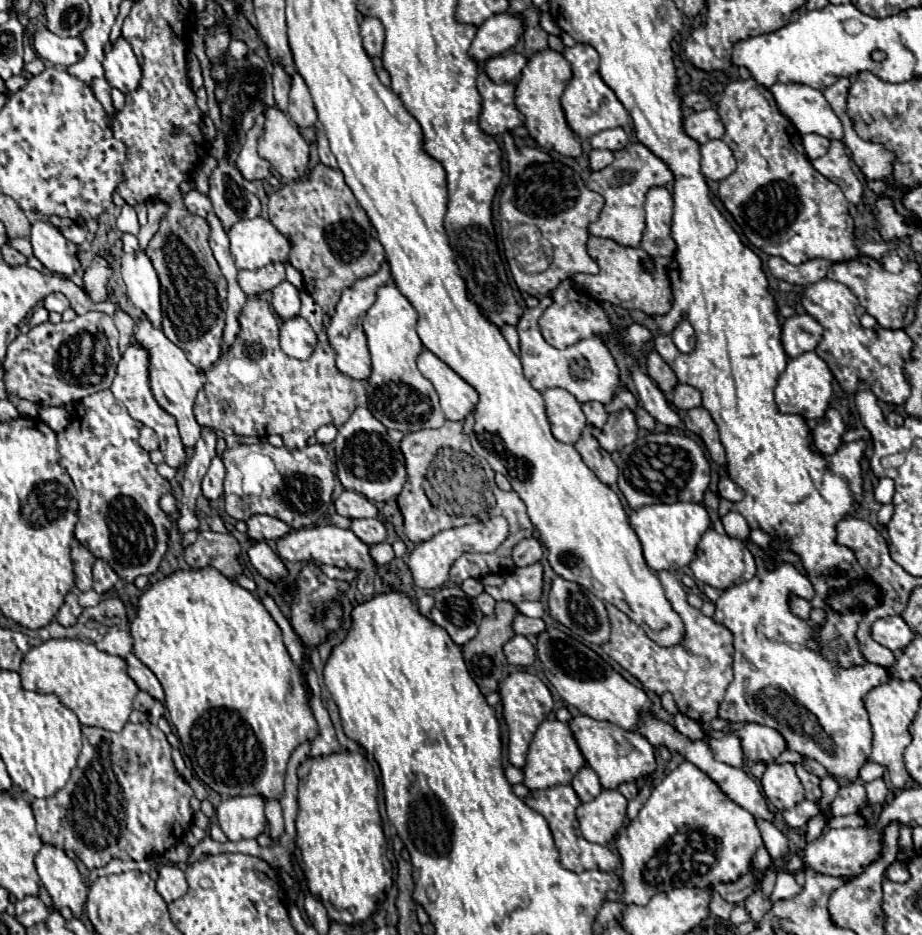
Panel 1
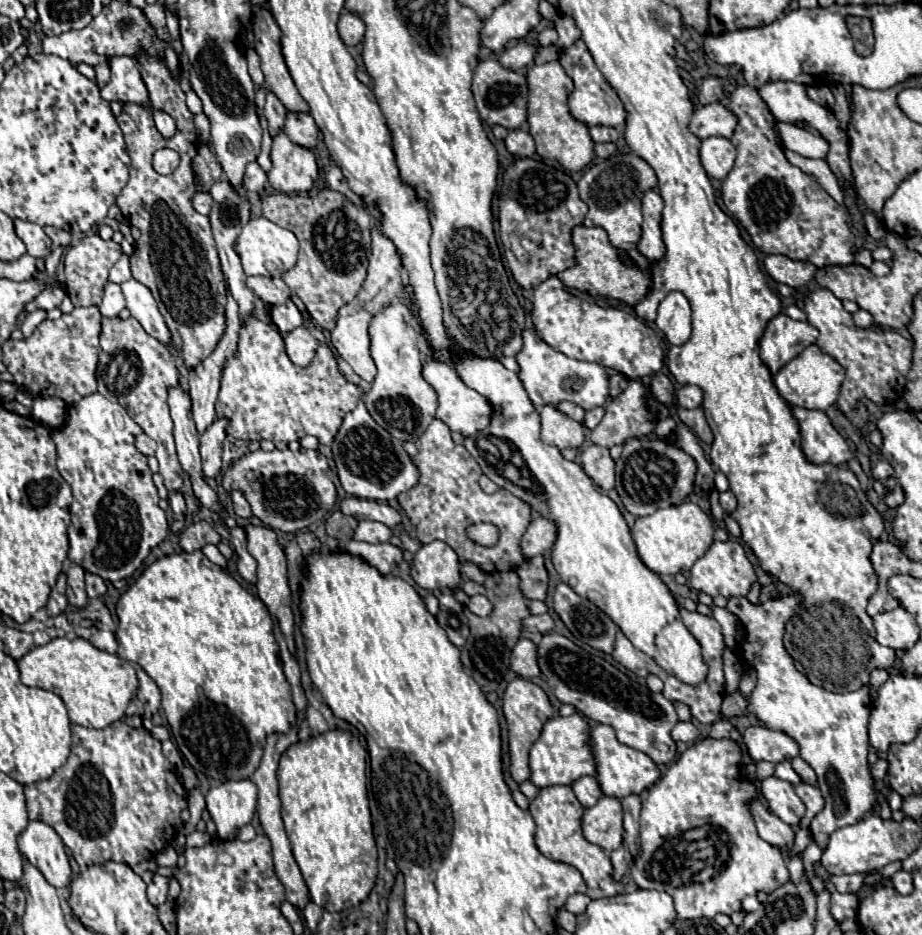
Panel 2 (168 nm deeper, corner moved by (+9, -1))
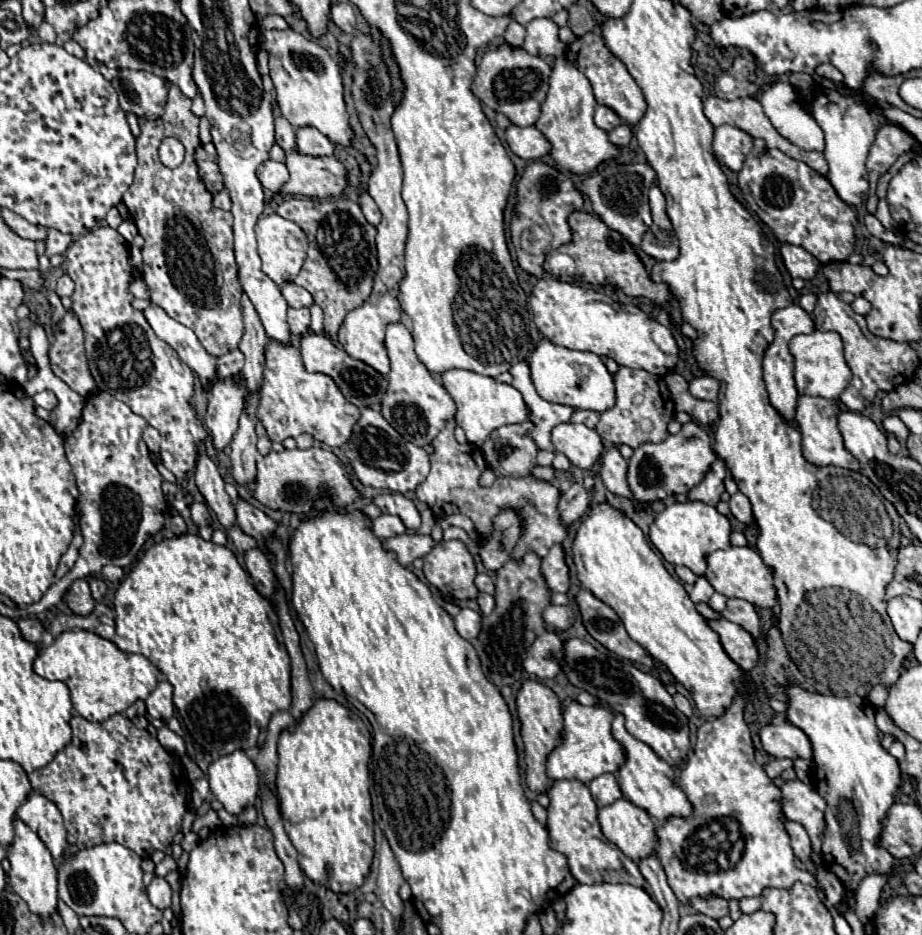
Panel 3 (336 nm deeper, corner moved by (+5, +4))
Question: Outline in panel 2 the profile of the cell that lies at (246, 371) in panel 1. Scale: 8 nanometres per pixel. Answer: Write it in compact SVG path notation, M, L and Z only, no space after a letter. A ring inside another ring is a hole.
M248 318L240 328L238 356L228 360L216 400L216 414L230 420L228 434L242 440L272 440L278 450L312 434L320 444L332 444L342 418L354 410L362 388L348 382L336 366L334 354L325 343L317 349L314 362L306 368L294 366L286 354L284 340L274 326Z

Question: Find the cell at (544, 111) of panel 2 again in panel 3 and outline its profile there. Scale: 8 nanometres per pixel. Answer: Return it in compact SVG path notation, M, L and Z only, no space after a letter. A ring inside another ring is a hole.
M556 57L548 85L550 89L542 103L542 113L536 121L536 129L542 131L542 135L550 141L550 155L554 157L554 161L570 173L582 175L596 169L602 161L616 157L618 149L610 145L608 135L594 125L592 117L596 109L596 99L592 93L592 85L566 57Z

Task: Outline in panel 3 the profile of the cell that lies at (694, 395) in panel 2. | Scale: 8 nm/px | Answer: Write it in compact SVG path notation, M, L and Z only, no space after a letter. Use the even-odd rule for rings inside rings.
M696 377L694 381L690 381L690 393L692 393L696 399L716 401L718 381L714 381L712 377Z

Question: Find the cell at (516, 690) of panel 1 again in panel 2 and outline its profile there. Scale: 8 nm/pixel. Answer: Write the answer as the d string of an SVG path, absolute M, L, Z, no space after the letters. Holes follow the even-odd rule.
M516 678L508 684L506 692L504 692L504 698L502 698L502 704L504 704L504 716L506 716L506 722L508 722L508 740L510 740L510 774L512 778L520 784L524 780L530 778L530 766L528 766L528 752L530 752L530 746L538 740L540 732L542 732L542 726L544 722L552 716L552 704L546 696L546 692L532 684L530 680L524 680L524 678Z

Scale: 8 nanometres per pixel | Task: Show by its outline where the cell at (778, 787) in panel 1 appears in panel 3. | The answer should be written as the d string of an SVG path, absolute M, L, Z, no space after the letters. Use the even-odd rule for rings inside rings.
M784 781L780 785L782 791L782 813L786 819L796 821L804 825L810 841L812 841L812 859L816 865L822 861L820 845L822 845L822 817L826 803L816 793L812 785L806 785L802 781Z

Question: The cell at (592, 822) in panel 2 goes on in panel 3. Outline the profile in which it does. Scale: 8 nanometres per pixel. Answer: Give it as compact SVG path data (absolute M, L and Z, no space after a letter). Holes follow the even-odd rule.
M616 799L612 805L598 809L598 821L604 837L620 847L626 857L638 861L654 853L654 823L644 809L626 799Z

